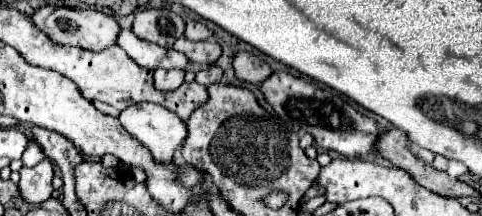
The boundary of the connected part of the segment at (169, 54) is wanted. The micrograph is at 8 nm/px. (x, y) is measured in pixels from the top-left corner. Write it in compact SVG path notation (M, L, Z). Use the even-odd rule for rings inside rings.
M123 29L117 37L117 45L121 49L127 51L127 55L137 61L139 65L143 67L149 67L149 69L157 69L157 67L163 67L163 69L171 69L171 67L179 67L179 69L185 69L189 65L187 57L175 49L163 49L159 45L151 45L147 41L141 41L137 39L129 29Z

